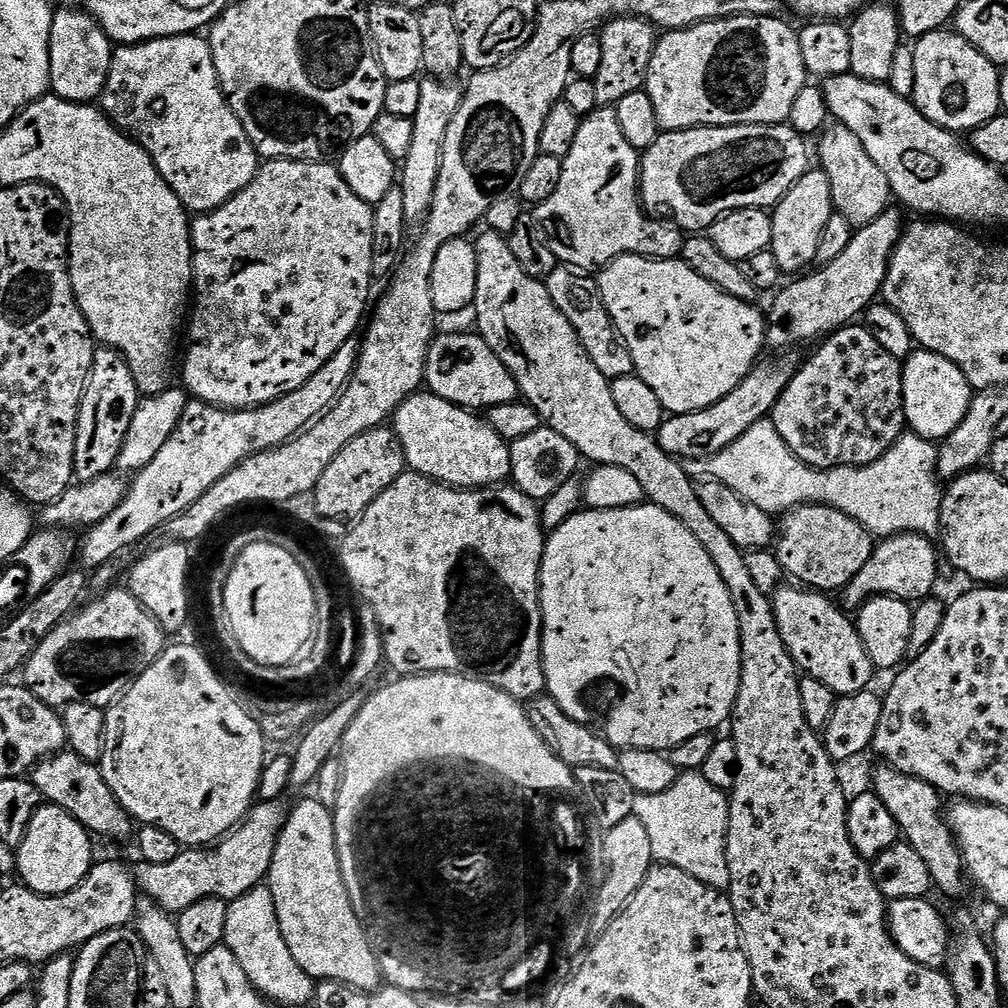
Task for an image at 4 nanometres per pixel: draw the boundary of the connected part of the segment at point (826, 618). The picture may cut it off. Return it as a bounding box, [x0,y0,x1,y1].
[771,586,874,697]

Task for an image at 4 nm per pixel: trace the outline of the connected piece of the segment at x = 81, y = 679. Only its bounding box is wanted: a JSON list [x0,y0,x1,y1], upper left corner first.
[22,586,166,710]

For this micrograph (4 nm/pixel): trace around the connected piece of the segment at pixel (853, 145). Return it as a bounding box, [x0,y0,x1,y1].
[819,122,893,230]

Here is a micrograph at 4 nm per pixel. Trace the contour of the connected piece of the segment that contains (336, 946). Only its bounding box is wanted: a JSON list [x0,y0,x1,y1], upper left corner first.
[266,798,382,992]

